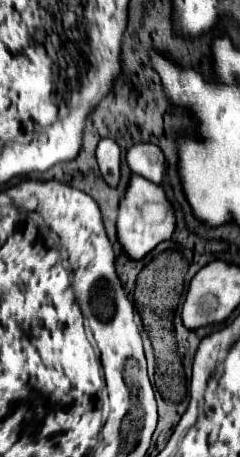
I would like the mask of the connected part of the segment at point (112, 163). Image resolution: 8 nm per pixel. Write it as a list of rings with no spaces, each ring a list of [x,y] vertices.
[[[100,139],[96,147],[96,161],[104,181],[116,187],[120,179],[120,147],[114,139]]]

